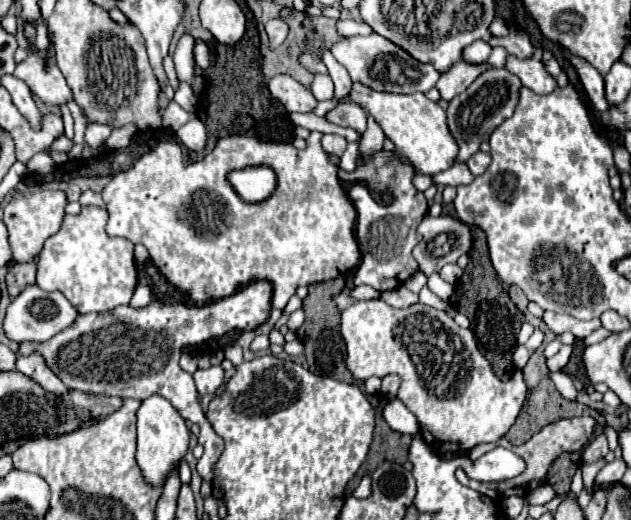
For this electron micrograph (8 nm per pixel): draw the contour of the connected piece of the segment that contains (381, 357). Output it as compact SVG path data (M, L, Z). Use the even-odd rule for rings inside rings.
M364 300L354 302L342 312L340 332L346 342L346 368L358 380L368 380L370 376L398 374L402 378L400 400L418 418L424 442L436 452L466 452L482 442L500 440L510 426L516 422L522 404L526 400L526 384L522 380L522 390L506 390L498 376L492 372L490 360L478 350L474 334L460 328L444 310L436 310L422 304L412 304L410 308L394 308L384 300Z

